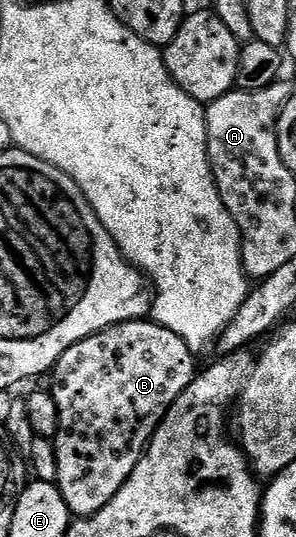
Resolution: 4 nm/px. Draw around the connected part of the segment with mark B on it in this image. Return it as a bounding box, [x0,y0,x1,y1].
[51,319,199,518]

